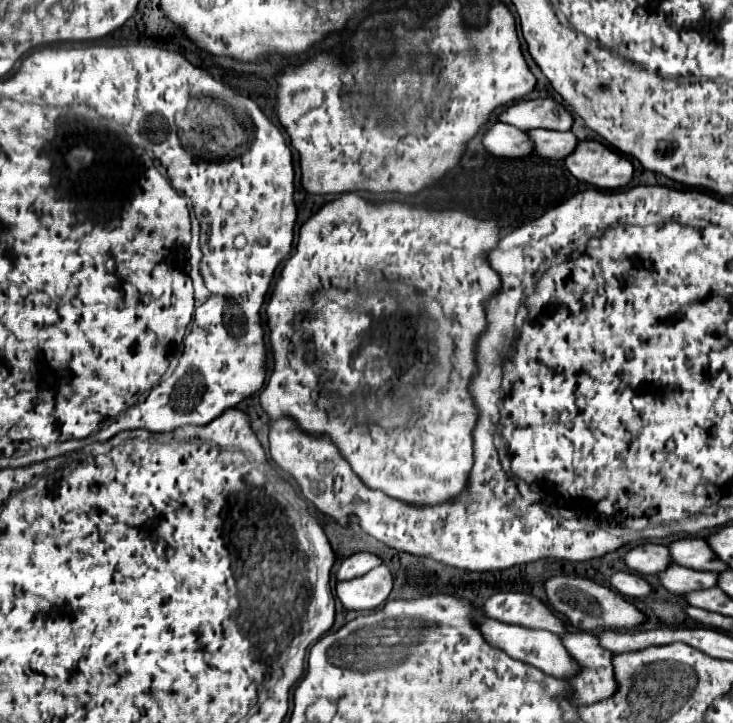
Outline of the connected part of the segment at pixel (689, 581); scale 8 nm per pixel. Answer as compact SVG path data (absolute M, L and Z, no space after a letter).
M673 562L663 572L659 572L657 578L659 578L659 584L667 592L673 592L673 594L711 588L717 582L717 574L713 572L699 572L699 570L691 570Z

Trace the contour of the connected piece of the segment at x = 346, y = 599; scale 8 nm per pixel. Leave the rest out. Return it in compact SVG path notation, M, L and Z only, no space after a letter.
M381 564L359 578L339 582L337 596L347 610L375 610L387 600L391 588L391 572Z

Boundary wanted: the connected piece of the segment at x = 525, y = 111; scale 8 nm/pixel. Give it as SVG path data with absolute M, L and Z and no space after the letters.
M549 98L541 100L521 100L511 106L505 106L499 114L499 122L513 124L519 130L571 130L571 114L557 102Z

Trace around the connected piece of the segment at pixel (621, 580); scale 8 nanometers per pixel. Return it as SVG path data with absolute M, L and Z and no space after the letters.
M615 572L609 578L609 584L613 590L629 598L643 598L645 594L651 592L651 586L635 572Z

